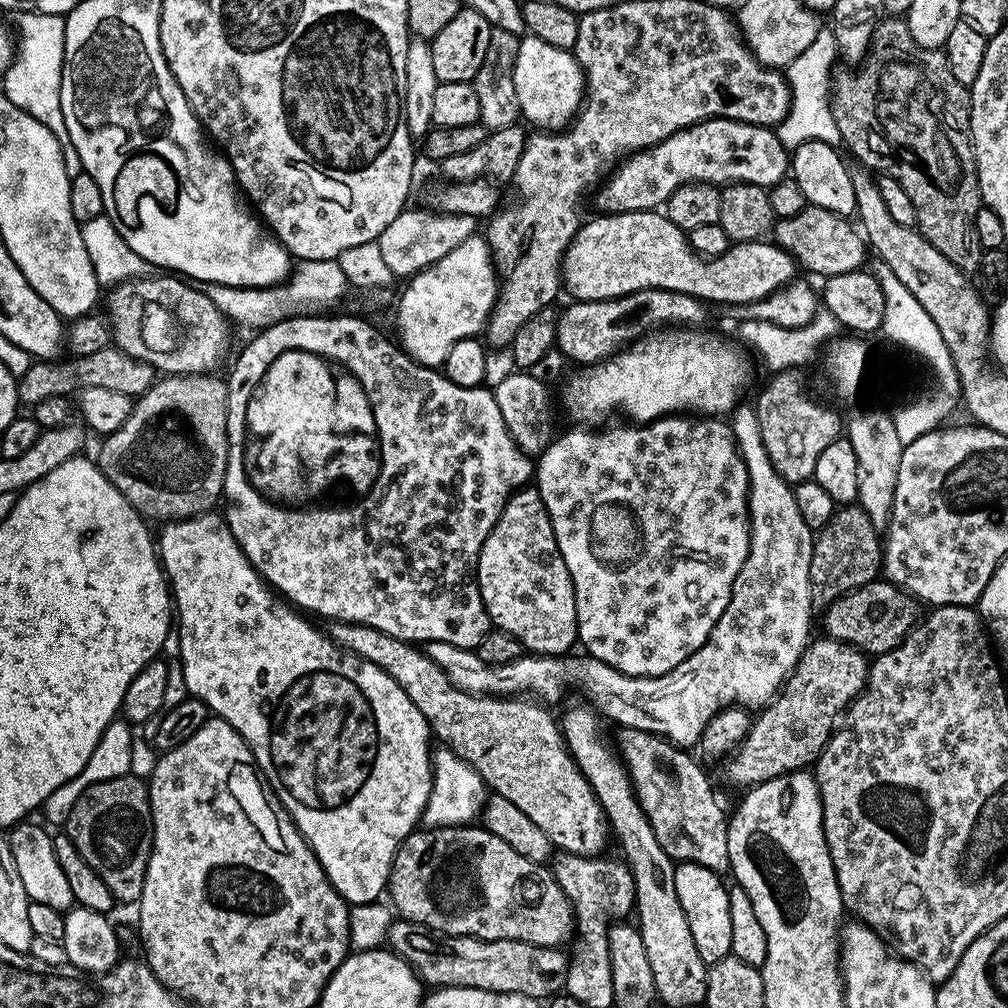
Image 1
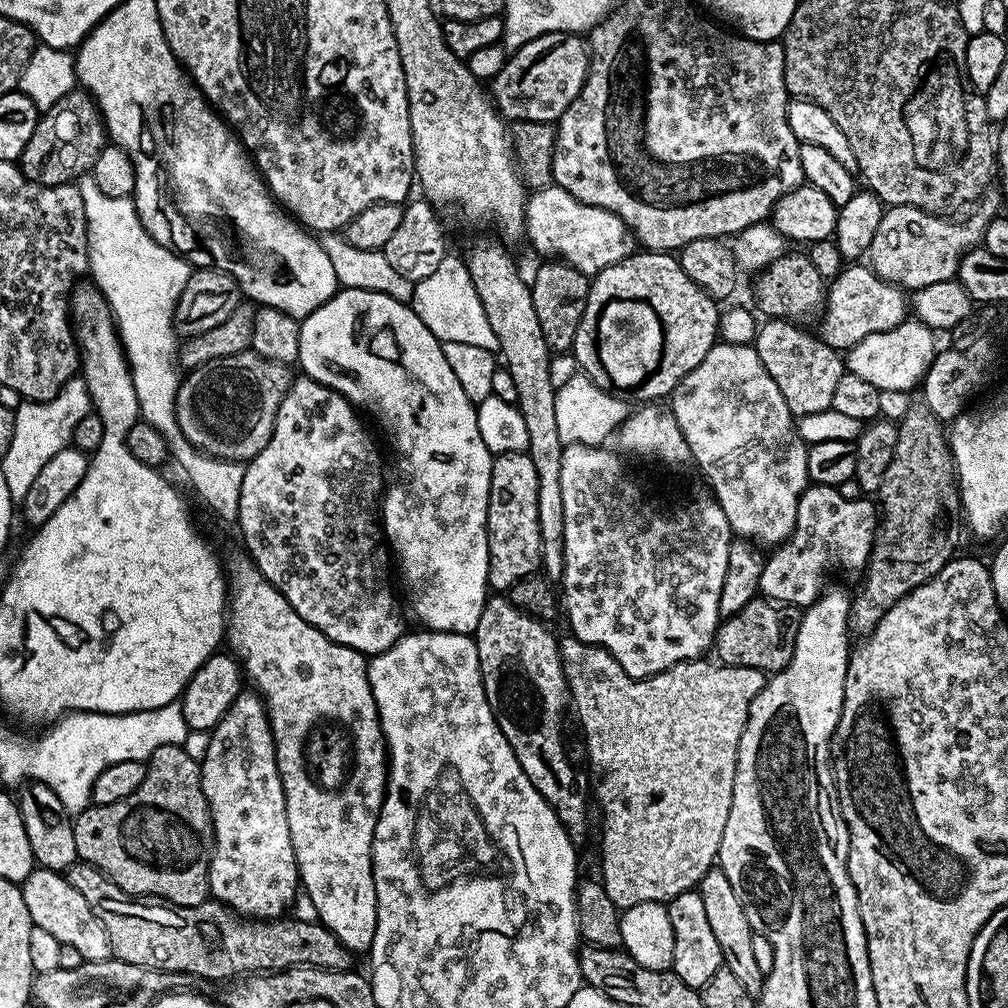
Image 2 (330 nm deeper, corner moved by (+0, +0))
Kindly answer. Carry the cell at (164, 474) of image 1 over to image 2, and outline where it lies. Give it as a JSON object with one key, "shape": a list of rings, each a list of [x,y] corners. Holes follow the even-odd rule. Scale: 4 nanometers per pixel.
{"shape":[[[246,351],[234,354],[230,358],[218,358],[214,362],[206,362],[200,368],[193,368],[181,379],[180,388],[176,392],[176,421],[182,430],[184,437],[201,452],[207,452],[208,455],[216,457],[218,460],[235,460],[237,462],[247,462],[253,460],[262,449],[267,446],[272,437],[272,428],[276,424],[276,415],[280,409],[280,403],[285,394],[288,393],[288,386],[290,383],[289,369],[283,364],[279,364],[276,360],[267,360],[262,358],[257,352]]]}

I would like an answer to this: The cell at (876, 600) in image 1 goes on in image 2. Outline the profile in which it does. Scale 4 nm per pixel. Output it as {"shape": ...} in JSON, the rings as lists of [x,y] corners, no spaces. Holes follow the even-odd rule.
{"shape":[[[757,598],[742,606],[738,614],[727,617],[717,627],[714,641],[715,659],[732,668],[753,668],[765,674],[783,670],[794,654],[802,612],[799,608],[781,606],[767,598]]]}

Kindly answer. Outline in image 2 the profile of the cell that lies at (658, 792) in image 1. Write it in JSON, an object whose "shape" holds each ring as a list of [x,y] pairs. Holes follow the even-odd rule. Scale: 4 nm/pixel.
{"shape":[[[713,866],[702,877],[698,885],[698,891],[702,898],[702,906],[706,909],[706,918],[710,922],[710,931],[714,933],[714,938],[724,955],[723,967],[729,968],[741,980],[746,994],[759,997],[760,993],[764,990],[764,978],[766,974],[758,967],[758,961],[755,959],[753,931],[750,926],[750,918],[746,918],[746,910],[742,906],[742,898],[738,898],[738,894],[734,894],[734,886],[730,886],[730,878],[726,878],[726,874],[718,866]]]}

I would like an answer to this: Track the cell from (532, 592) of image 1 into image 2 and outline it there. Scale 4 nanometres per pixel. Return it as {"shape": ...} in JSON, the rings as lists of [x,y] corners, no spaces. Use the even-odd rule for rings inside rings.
{"shape":[[[501,452],[492,462],[488,499],[488,587],[513,588],[539,568],[538,474],[534,474],[534,462],[527,452]]]}

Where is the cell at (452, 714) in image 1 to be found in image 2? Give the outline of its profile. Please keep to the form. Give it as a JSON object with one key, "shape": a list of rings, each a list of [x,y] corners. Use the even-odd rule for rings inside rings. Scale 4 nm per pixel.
{"shape":[[[568,634],[560,640],[560,661],[564,667],[564,677],[568,679],[568,690],[570,693],[571,703],[574,708],[580,711],[580,728],[584,731],[584,740],[588,743],[588,760],[592,763],[592,772],[597,776],[596,780],[596,796],[594,792],[594,800],[600,803],[600,808],[604,811],[604,838],[600,844],[600,868],[604,871],[602,875],[602,883],[606,894],[610,894],[610,902],[614,902],[616,907],[623,910],[628,907],[637,906],[642,902],[667,902],[675,898],[678,894],[683,892],[693,891],[699,885],[702,877],[709,872],[711,868],[717,863],[720,855],[720,847],[722,846],[722,830],[726,830],[726,818],[730,818],[730,806],[734,798],[734,782],[732,781],[732,773],[736,771],[736,759],[738,758],[738,750],[740,749],[740,739],[742,738],[742,730],[748,721],[748,711],[750,710],[750,702],[754,702],[754,698],[758,693],[764,689],[766,683],[765,673],[754,670],[753,668],[732,668],[728,664],[719,664],[711,662],[707,664],[707,659],[701,658],[699,660],[684,660],[680,664],[675,664],[674,667],[668,669],[666,672],[659,672],[653,676],[648,676],[644,680],[635,680],[630,674],[626,674],[626,670],[622,670],[622,666],[618,666],[618,662],[612,655],[610,655],[605,648],[600,648],[596,644],[583,644],[581,640],[576,639],[575,636]]]}

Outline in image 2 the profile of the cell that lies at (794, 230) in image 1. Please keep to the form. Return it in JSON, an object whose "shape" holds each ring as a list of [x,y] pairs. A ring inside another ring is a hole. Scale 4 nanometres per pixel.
{"shape":[[[987,200],[975,209],[977,212],[969,220],[945,218],[905,204],[891,205],[874,233],[874,242],[870,242],[866,253],[867,263],[884,280],[905,290],[934,286],[934,282],[953,279],[960,271],[961,258],[983,241],[984,231],[992,217],[997,215],[995,202]]]}

